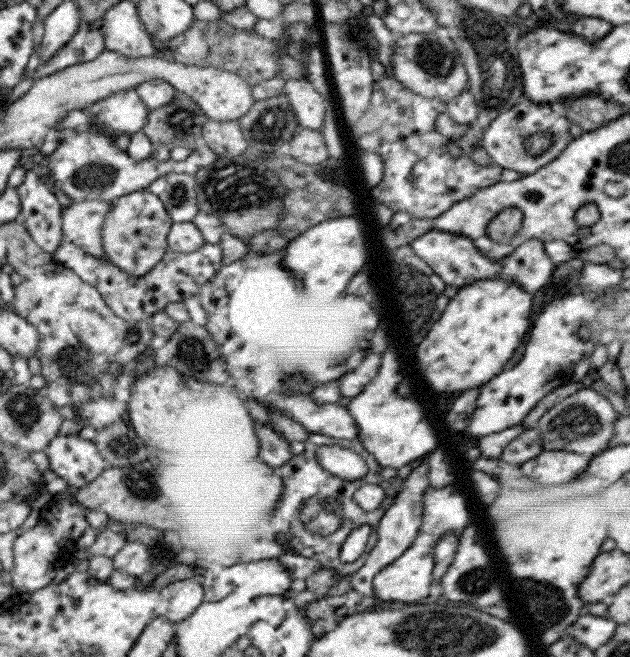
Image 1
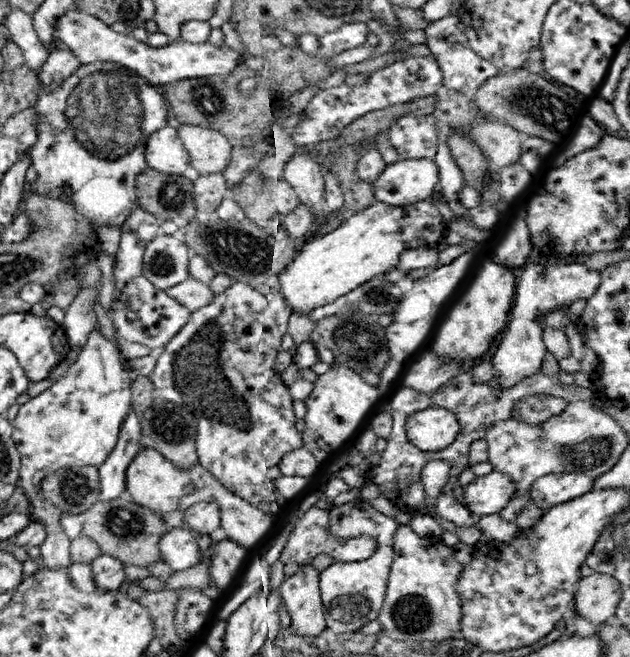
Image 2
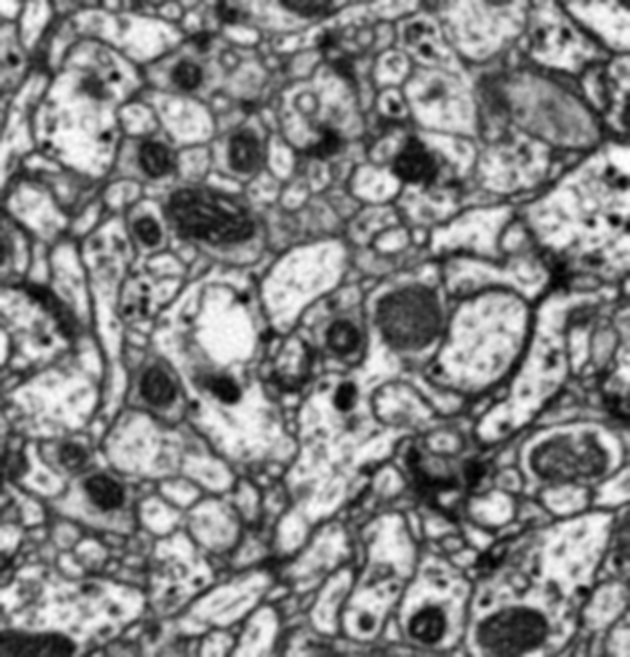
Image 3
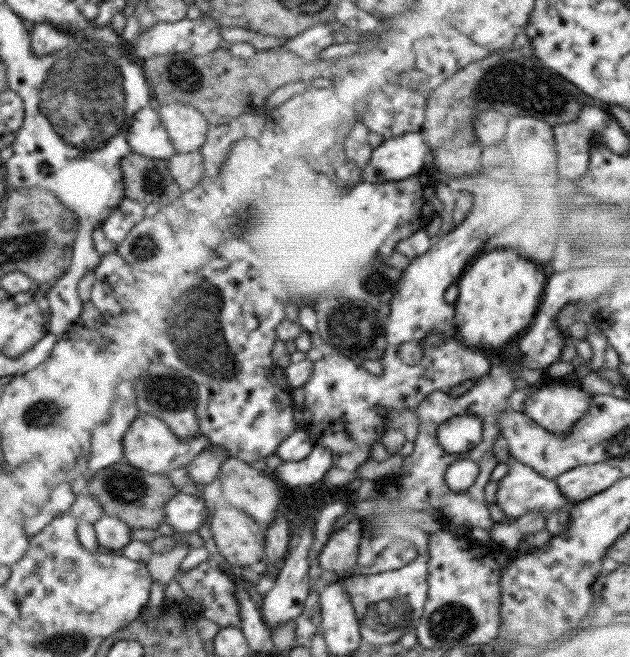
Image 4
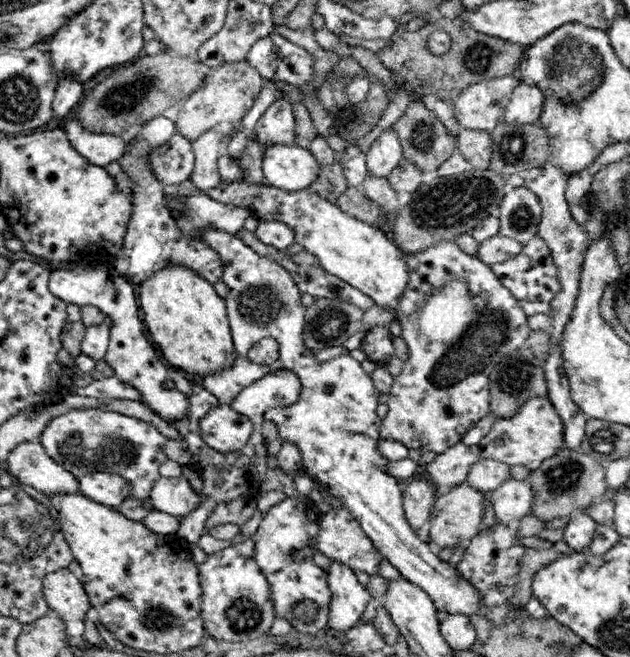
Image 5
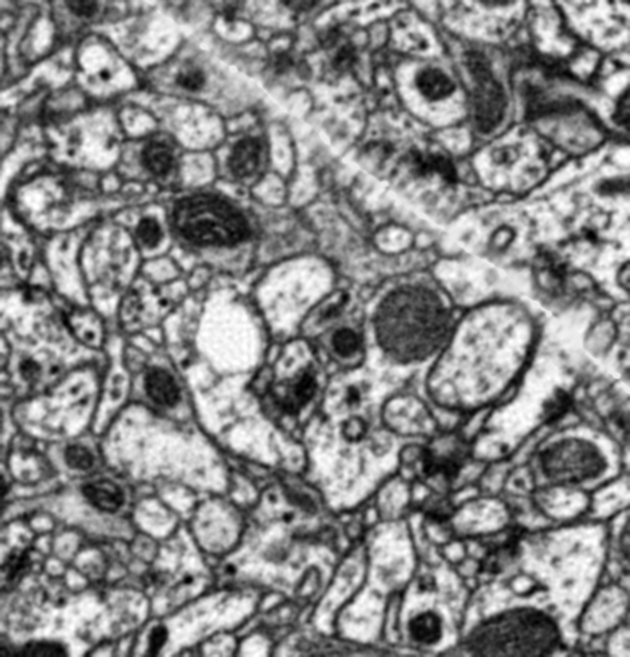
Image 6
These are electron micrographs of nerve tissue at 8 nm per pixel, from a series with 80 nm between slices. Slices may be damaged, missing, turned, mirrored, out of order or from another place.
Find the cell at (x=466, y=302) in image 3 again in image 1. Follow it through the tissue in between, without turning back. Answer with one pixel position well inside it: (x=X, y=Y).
(x=469, y=347)

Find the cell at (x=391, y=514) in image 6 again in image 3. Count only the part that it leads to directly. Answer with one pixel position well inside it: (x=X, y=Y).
(x=389, y=484)

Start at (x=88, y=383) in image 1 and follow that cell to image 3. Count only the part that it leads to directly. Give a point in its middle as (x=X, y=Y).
(x=29, y=312)

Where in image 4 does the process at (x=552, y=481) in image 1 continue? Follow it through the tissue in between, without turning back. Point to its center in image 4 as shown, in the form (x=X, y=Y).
(x=578, y=485)

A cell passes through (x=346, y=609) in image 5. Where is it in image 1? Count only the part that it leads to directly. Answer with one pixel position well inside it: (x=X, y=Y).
(x=397, y=530)

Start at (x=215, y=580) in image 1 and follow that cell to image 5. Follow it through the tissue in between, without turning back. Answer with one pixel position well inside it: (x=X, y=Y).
(x=490, y=563)

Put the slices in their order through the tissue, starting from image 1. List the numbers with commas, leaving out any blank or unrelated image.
1, 6, 3, 5, 2, 4

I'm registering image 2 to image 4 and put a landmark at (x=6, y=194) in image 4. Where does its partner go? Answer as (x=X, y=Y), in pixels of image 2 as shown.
(x=23, y=207)

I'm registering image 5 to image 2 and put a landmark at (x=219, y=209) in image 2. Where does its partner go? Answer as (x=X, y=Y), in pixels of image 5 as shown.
(x=466, y=164)

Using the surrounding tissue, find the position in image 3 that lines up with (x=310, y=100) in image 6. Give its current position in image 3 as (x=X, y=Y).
(x=316, y=103)

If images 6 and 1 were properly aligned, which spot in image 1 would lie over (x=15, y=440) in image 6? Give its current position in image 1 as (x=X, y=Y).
(x=59, y=433)

